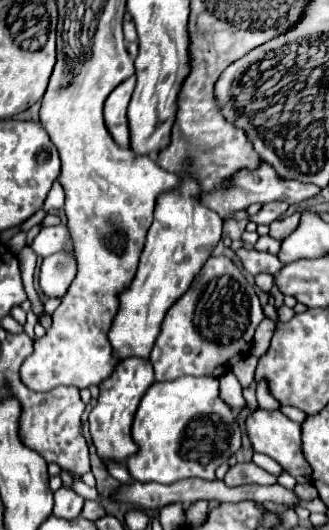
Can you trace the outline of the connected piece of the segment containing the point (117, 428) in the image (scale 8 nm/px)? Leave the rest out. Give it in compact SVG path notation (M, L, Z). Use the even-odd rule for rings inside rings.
M127 358L125 362L119 362L115 366L113 374L107 380L99 384L99 398L97 398L97 406L89 414L89 424L91 424L91 436L97 454L105 464L127 462L131 456L139 452L139 446L131 438L131 424L141 396L153 384L153 366L149 366L147 362L149 360Z

